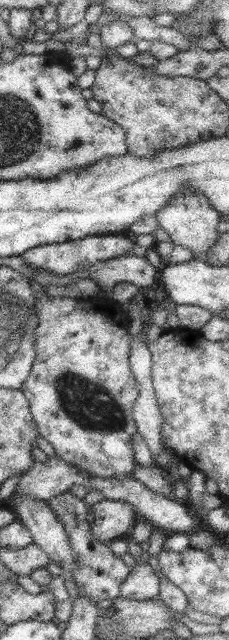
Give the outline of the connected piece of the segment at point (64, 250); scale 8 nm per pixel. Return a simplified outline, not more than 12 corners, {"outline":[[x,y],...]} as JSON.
{"outline":[[88,236],[40,245],[22,259],[67,275],[129,255],[125,237]]}

